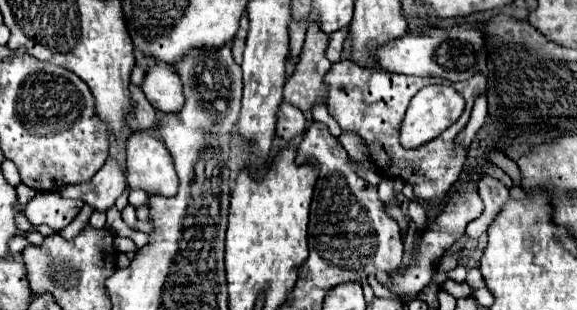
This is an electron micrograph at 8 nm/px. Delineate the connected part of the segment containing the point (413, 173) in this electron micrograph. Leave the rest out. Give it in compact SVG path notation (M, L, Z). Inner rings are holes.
M339 61L331 67L329 75L325 77L325 83L329 85L329 99L327 99L329 115L341 125L343 131L357 131L365 139L365 143L369 145L371 157L377 163L379 173L385 177L393 175L395 179L403 179L411 183L417 199L423 199L429 209L441 207L467 159L465 157L467 149L455 149L453 139L469 121L469 113L475 99L485 93L485 77L473 75L473 79L451 83L463 95L467 103L463 117L459 117L459 121L453 123L447 131L443 131L441 137L415 149L401 147L399 125L407 109L407 95L415 95L425 83L431 83L431 79L397 75L397 73L387 73L387 71L367 71L365 67L357 63Z

